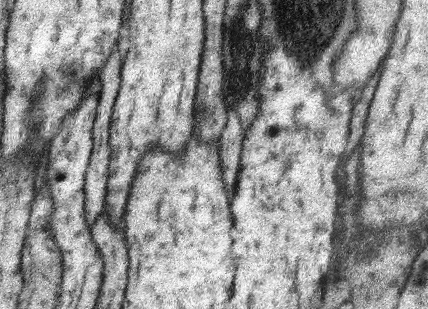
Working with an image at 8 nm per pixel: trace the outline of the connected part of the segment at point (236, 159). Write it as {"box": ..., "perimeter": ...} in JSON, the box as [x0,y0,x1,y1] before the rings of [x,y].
{"box":[218,108,245,197],"perimeter":[[[227,108],[227,125],[219,139],[218,153],[222,164],[222,179],[232,197],[241,164],[241,151],[245,129],[236,108]]]}

